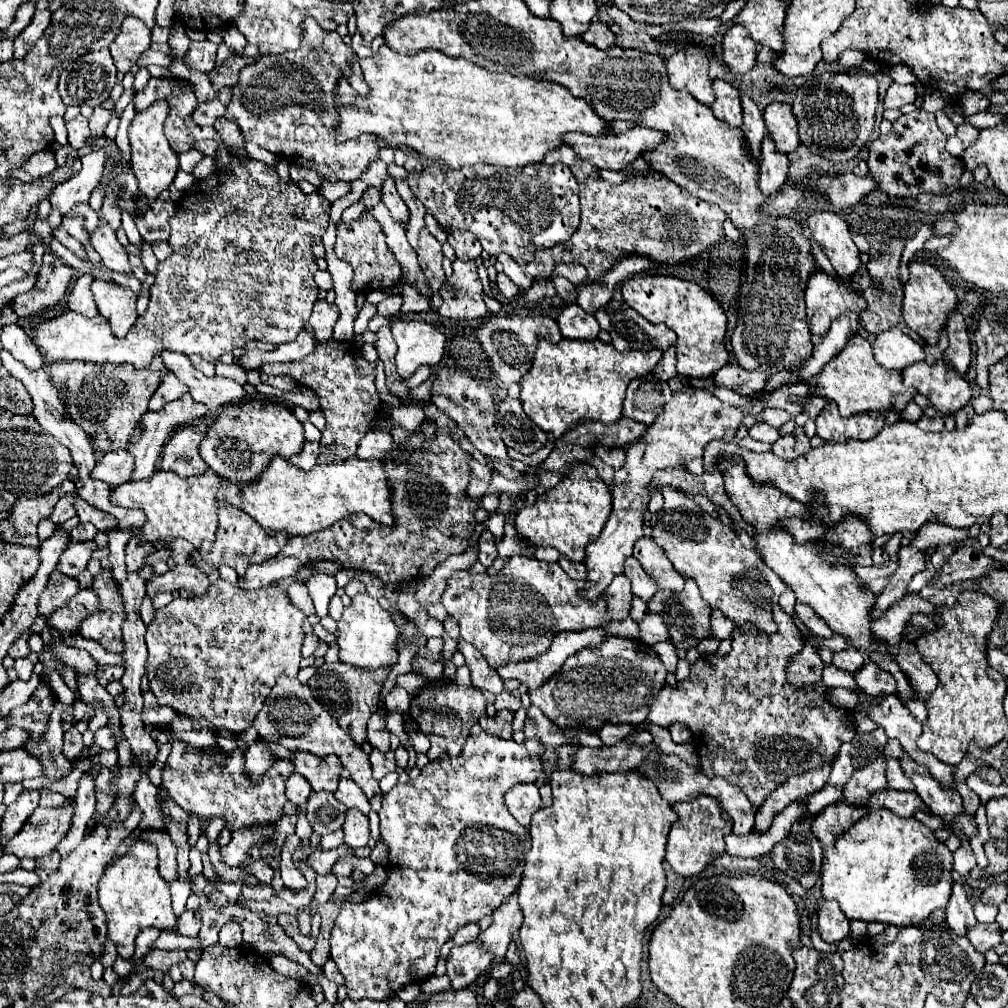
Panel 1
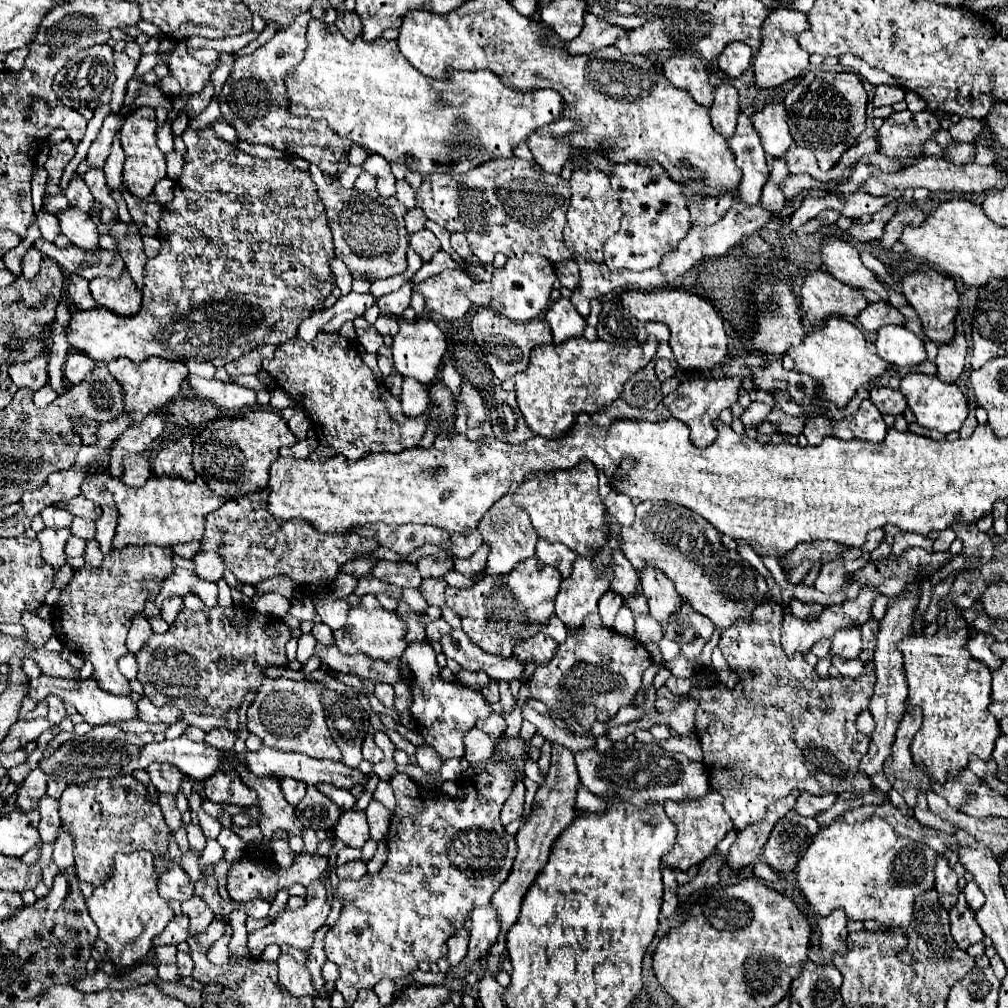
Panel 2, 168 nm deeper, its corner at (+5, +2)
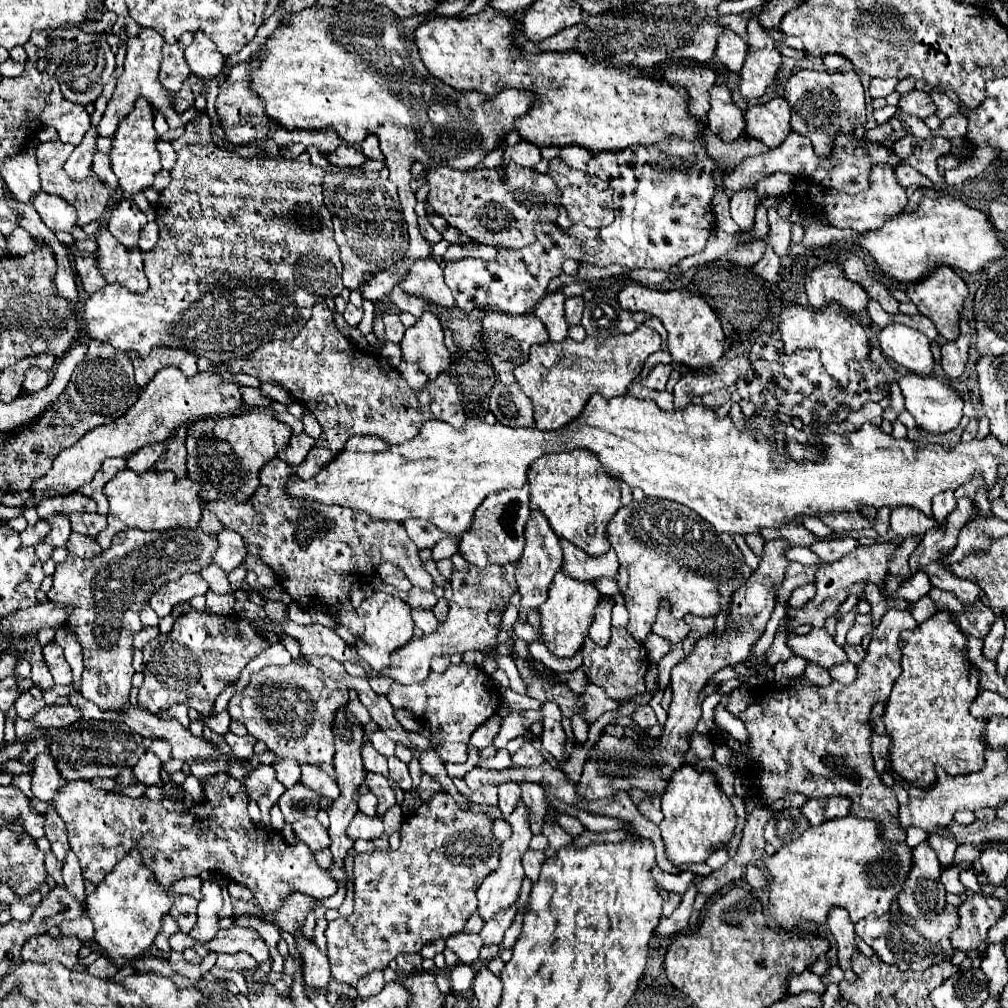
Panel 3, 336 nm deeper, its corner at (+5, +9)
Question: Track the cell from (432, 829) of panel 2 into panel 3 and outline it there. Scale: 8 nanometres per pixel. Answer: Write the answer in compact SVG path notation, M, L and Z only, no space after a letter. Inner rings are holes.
M435 793L413 815L407 815L399 837L401 847L397 851L379 849L371 855L355 855L355 909L347 919L335 919L325 929L331 977L339 983L357 987L363 975L385 969L399 953L419 953L425 943L447 941L451 935L461 933L469 915L477 911L477 907L471 907L477 885L499 867L501 841L493 835L493 819L485 813L461 809L449 793Z

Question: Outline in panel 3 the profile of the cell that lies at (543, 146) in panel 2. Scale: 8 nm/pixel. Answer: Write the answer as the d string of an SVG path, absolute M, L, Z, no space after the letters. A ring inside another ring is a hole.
M519 141L515 147L507 147L505 151L505 159L503 159L503 167L511 161L515 161L519 167L529 167L533 169L539 161L541 161L541 149L535 147L529 141Z

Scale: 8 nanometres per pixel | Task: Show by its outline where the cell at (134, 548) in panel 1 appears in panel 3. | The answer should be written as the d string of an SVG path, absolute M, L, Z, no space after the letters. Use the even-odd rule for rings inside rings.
M127 529L113 539L111 547L103 550L97 559L79 559L67 557L65 573L57 581L53 575L53 587L47 597L53 603L63 603L71 609L65 627L71 629L83 649L83 681L81 693L85 699L97 703L101 709L123 709L129 703L131 691L131 677L135 669L131 667L133 661L133 635L143 627L139 621L141 607L149 601L149 597L167 581L179 579L183 573L199 571L201 567L211 563L211 553L215 551L215 535L205 535L201 529L169 529L169 531L139 531Z

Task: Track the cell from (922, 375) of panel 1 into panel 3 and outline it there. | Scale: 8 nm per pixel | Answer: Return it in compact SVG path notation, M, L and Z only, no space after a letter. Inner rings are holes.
M907 373L899 379L899 387L905 397L905 409L915 417L917 427L921 427L929 433L947 433L959 425L959 421L963 417L963 399L945 381L941 381L933 375L923 377L917 373Z

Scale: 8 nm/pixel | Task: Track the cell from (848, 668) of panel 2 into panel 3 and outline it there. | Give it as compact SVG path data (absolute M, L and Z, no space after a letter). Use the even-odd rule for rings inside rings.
M825 627L821 629L811 629L807 635L791 635L789 637L791 649L795 649L797 655L805 657L807 661L815 661L821 667L829 669L837 663L847 661L847 653L843 647L839 647L833 637L827 633Z

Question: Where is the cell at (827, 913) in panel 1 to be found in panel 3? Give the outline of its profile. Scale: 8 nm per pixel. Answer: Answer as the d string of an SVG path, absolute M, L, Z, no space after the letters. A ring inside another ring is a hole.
M831 907L829 909L829 917L827 917L827 925L831 935L837 941L837 957L839 957L839 967L841 969L849 969L851 963L851 955L857 949L855 945L855 931L853 931L853 923L849 919L849 913L843 907Z

